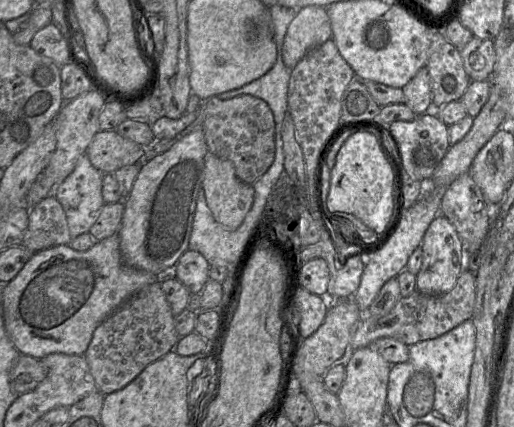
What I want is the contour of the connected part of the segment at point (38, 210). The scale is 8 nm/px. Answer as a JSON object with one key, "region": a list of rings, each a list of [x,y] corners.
{"region":[[[53,194],[39,201],[29,212],[29,223],[21,245],[38,252],[58,245],[70,244],[66,214]]]}

